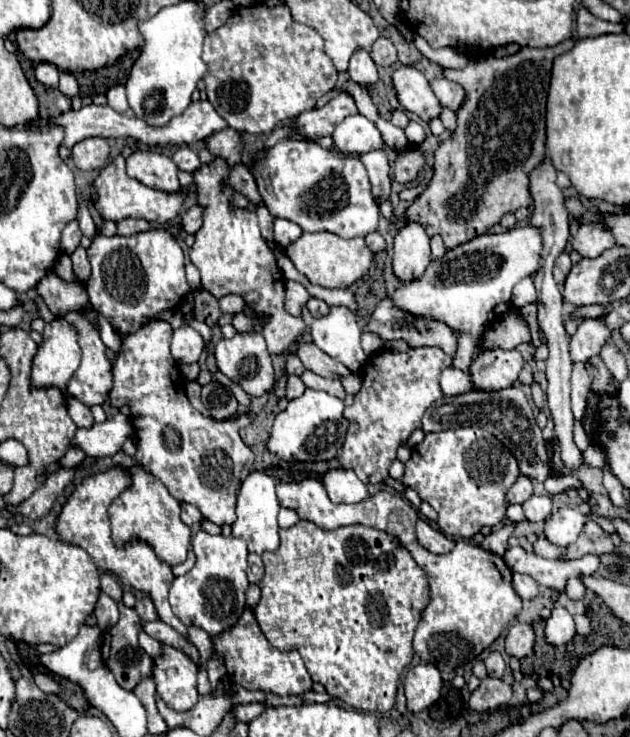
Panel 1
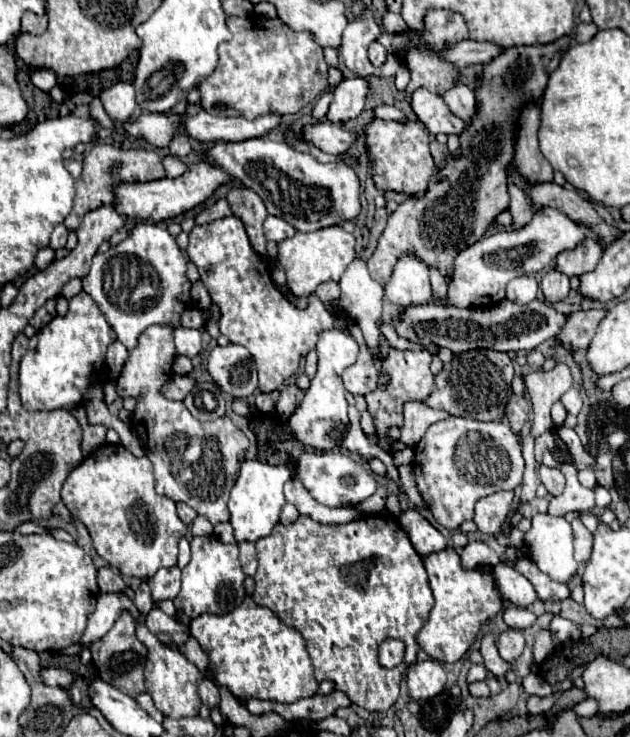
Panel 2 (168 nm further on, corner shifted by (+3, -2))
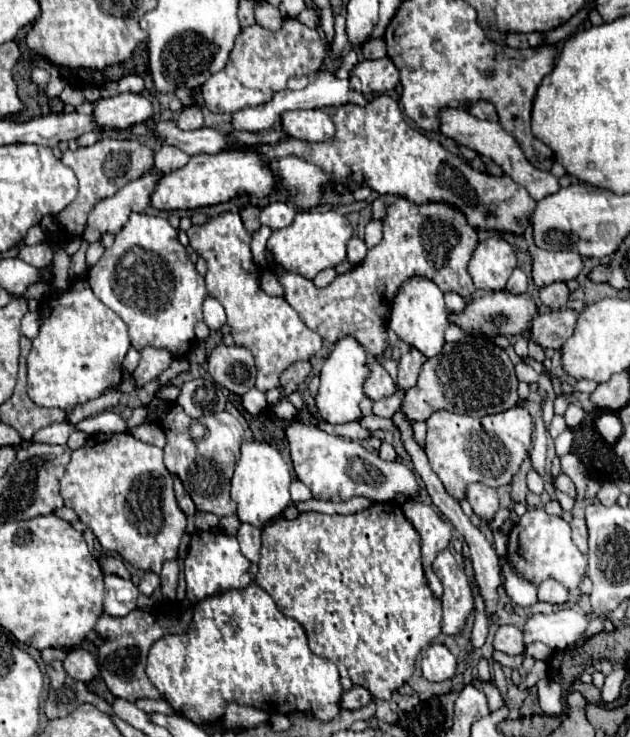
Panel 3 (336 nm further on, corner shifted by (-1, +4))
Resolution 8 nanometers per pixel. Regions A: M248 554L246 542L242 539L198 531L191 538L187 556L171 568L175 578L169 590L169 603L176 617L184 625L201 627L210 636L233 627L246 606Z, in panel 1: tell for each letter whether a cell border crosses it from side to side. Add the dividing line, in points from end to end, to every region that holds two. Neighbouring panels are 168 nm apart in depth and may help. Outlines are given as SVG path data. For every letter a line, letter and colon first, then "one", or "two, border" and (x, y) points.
A: two, border (192, 547), (195, 556), (194, 564), (184, 574), (175, 577)

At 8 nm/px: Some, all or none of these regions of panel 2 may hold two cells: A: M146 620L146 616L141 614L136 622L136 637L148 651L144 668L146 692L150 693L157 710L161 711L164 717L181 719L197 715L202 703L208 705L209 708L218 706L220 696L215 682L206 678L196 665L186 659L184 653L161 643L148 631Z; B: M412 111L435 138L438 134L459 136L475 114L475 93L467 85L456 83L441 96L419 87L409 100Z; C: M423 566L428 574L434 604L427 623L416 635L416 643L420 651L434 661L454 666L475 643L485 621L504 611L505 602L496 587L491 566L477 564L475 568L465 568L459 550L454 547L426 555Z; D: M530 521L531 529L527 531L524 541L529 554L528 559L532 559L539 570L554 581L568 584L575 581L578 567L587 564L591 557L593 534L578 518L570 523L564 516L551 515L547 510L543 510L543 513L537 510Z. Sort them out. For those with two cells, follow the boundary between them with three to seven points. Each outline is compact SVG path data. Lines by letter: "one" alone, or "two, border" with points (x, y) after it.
A: two, border (203, 675), (197, 681), (197, 694), (202, 702)
B: two, border (441, 96), (446, 106), (465, 122)
C: one
D: two, border (570, 523), (573, 535), (573, 558), (579, 566)

